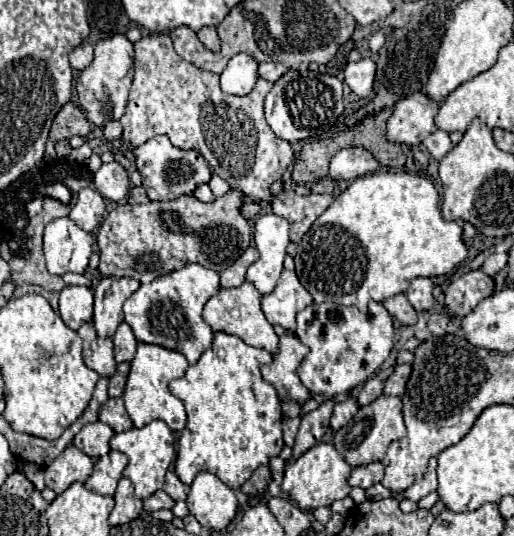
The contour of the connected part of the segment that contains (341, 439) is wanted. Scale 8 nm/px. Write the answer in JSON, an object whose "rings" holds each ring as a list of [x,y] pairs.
{"rings":[[[382,394],[372,404],[362,406],[352,420],[354,420],[354,424],[346,424],[344,428],[340,428],[332,440],[334,446],[338,448],[338,452],[346,458],[346,462],[350,466],[360,466],[360,464],[370,464],[370,462],[382,460],[388,446],[394,440],[400,440],[400,436],[404,436],[404,432],[406,432],[400,396],[384,396]]]}

